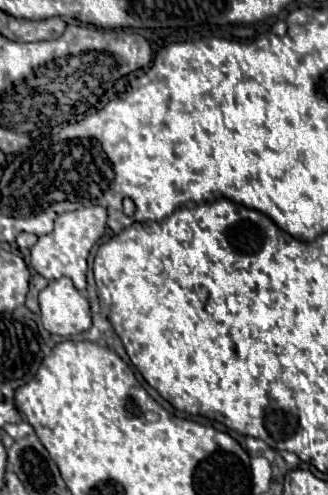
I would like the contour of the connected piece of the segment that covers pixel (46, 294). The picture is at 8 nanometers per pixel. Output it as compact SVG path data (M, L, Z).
M58 278L52 280L42 292L40 292L40 310L42 310L42 324L50 334L58 334L58 336L74 336L80 334L84 330L88 330L92 326L92 318L90 318L90 304L86 300L86 296L82 296L70 278Z

